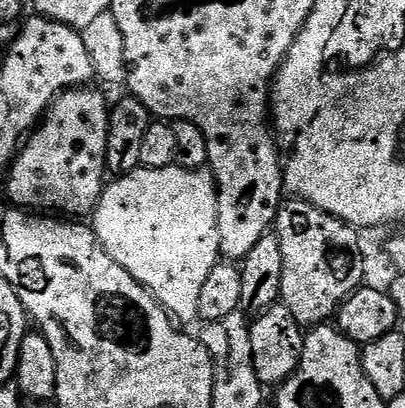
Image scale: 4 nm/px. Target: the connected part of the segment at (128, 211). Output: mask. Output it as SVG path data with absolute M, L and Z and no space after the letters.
M178 165L165 169L140 166L127 175L112 178L104 186L103 196L93 212L93 230L105 253L109 253L109 257L113 257L113 261L117 261L117 265L128 271L142 287L157 293L159 304L180 324L199 319L197 300L201 289L221 259L217 233L218 196L219 189L210 170Z

